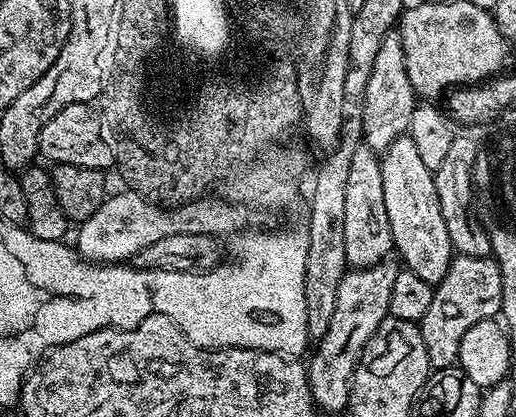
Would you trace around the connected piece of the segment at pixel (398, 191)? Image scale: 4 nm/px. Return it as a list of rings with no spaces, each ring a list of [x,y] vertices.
[[[408,135],[397,137],[395,143],[380,154],[380,159],[383,200],[387,207],[387,223],[391,223],[391,239],[396,256],[403,262],[404,268],[415,271],[419,279],[435,287],[443,275],[447,275],[455,250],[451,235],[447,235],[447,223],[443,223],[443,210],[439,208],[433,170],[423,163],[419,150],[415,148],[415,139]]]

